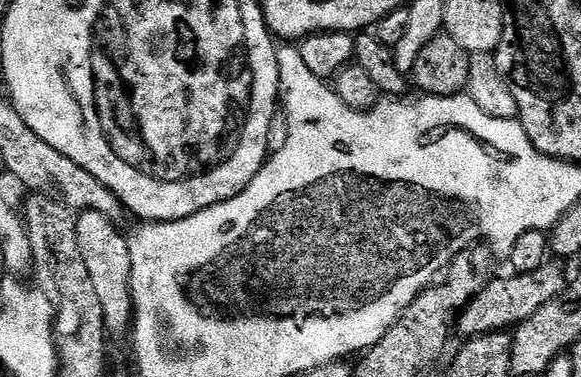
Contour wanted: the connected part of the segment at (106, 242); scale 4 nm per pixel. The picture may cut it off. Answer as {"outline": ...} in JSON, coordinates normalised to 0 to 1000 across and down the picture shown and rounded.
{"outline":[[[167,554],[143,557],[136,568],[133,618],[141,679],[148,684],[162,769],[176,798],[176,833],[182,841],[184,875],[210,883],[225,870],[234,809],[227,796],[224,721],[224,647],[184,562]]]}

